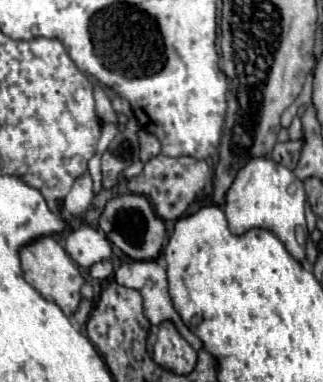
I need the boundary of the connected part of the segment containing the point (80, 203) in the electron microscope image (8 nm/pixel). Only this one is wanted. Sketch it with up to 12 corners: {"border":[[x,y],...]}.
{"border":[[84,174],[64,198],[72,216],[86,212],[94,198],[92,178]]}

